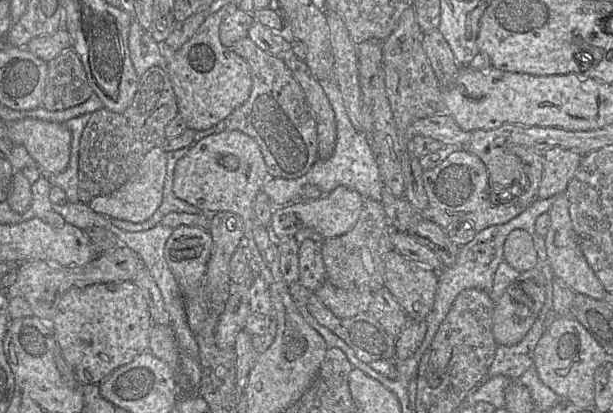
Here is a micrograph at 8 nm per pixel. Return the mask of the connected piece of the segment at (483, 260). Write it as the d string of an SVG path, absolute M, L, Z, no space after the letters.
M555 198L537 199L509 222L502 225L490 226L476 233L469 243L459 247L457 259L454 265L451 267L444 267L440 272L438 272L438 287L435 301L432 310L426 318L424 342L421 343L420 346L425 347L425 353L427 352L438 328L448 314L455 298L461 291L468 288L477 288L491 295L495 272L499 264L504 261L504 242L511 231L515 229L523 229L527 231L531 235L537 251L539 265L549 263L545 246L545 237L543 238L537 234L535 230L535 222L541 214L549 212L554 200Z

